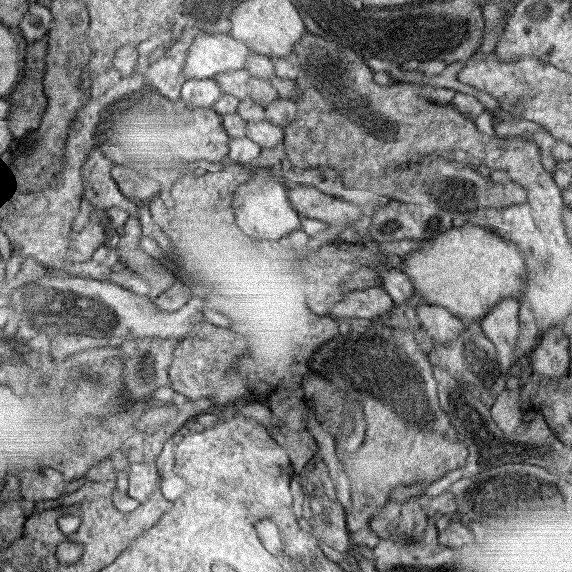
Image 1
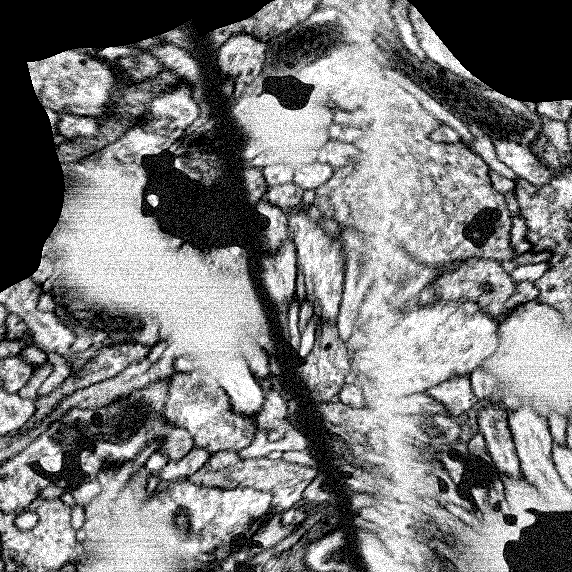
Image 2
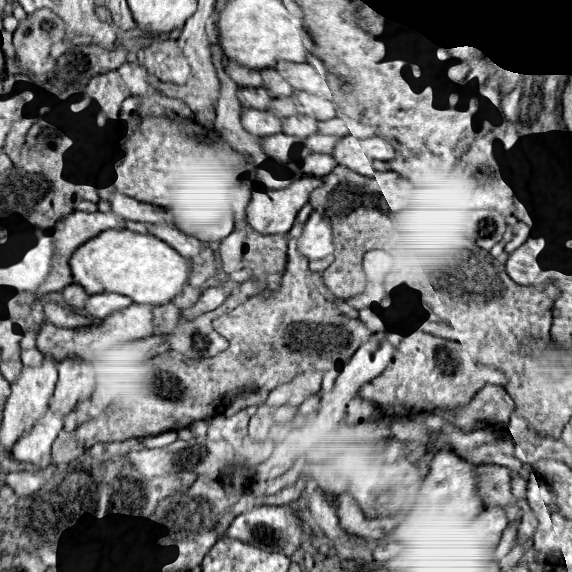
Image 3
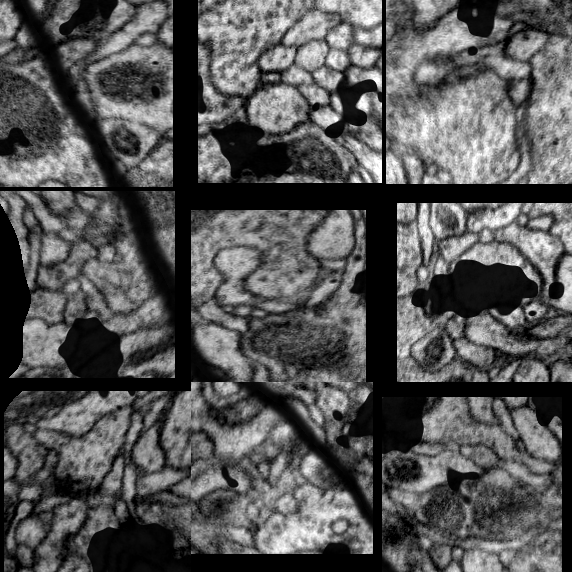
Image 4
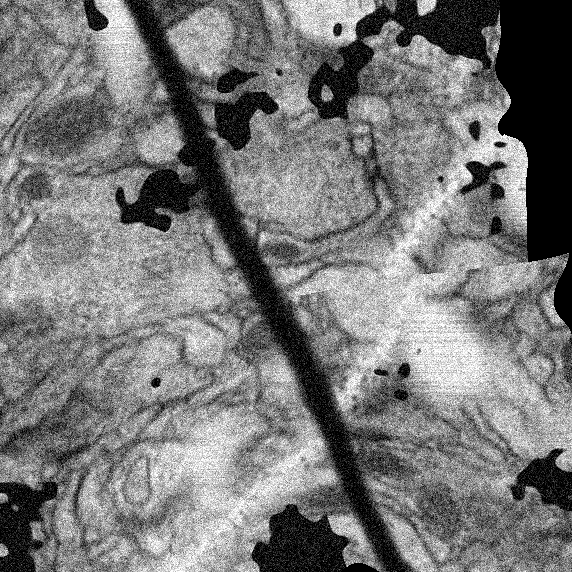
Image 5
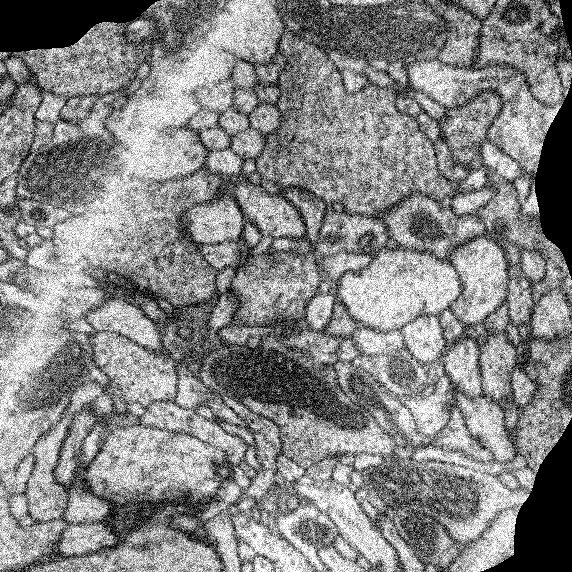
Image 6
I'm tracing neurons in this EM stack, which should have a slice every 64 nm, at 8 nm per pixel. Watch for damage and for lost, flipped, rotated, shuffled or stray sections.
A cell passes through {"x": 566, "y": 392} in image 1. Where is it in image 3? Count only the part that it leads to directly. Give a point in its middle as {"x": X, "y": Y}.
{"x": 36, "y": 449}

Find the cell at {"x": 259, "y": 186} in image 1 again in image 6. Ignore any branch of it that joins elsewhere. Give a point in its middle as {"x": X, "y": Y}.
{"x": 222, "y": 221}

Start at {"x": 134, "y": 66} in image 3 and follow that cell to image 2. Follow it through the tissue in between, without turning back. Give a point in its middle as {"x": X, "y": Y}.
{"x": 518, "y": 158}

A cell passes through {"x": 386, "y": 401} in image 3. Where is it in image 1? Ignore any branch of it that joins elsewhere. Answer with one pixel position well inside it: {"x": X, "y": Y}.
{"x": 203, "y": 373}

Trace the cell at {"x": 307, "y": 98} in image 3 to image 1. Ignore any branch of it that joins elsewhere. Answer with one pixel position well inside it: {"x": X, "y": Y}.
{"x": 236, "y": 83}

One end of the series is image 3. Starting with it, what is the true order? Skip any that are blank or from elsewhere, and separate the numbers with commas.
3, 4, 5, 2, 6, 1

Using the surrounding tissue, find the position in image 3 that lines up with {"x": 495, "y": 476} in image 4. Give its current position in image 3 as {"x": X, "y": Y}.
{"x": 78, "y": 478}

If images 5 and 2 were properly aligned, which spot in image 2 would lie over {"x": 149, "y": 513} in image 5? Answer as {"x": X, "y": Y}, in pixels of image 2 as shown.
{"x": 194, "y": 554}

